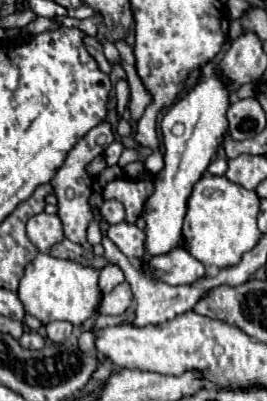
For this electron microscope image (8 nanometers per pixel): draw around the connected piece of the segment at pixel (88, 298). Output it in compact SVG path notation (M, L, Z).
M38 253L36 259L26 267L24 277L20 279L18 297L26 313L38 317L44 325L52 321L70 321L72 325L82 325L92 317L100 303L98 293L98 271L82 267L68 259L54 259L52 255Z

